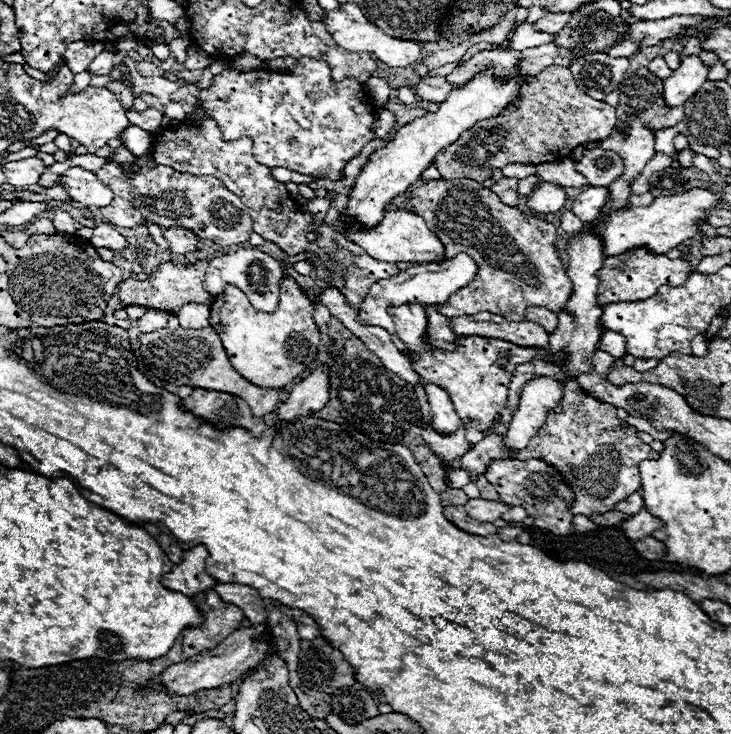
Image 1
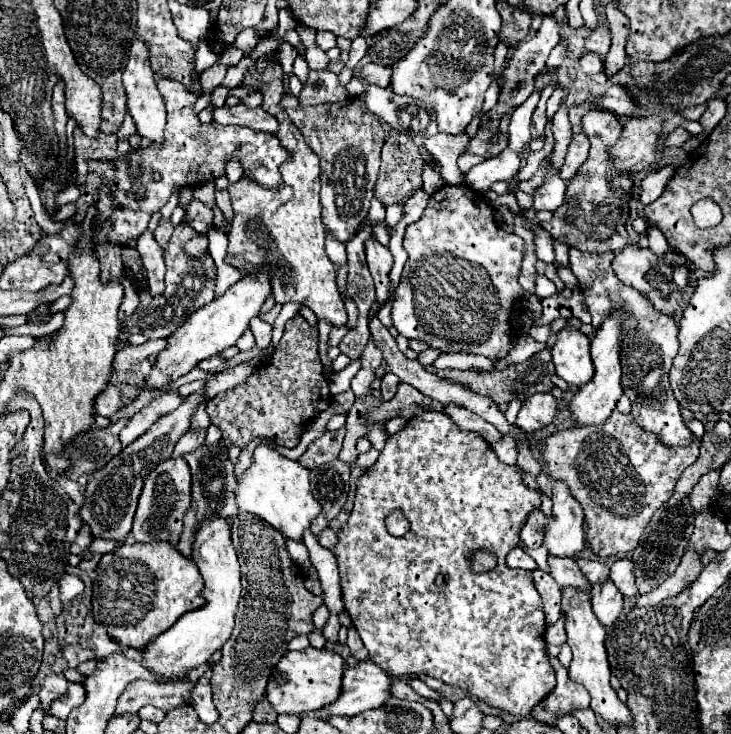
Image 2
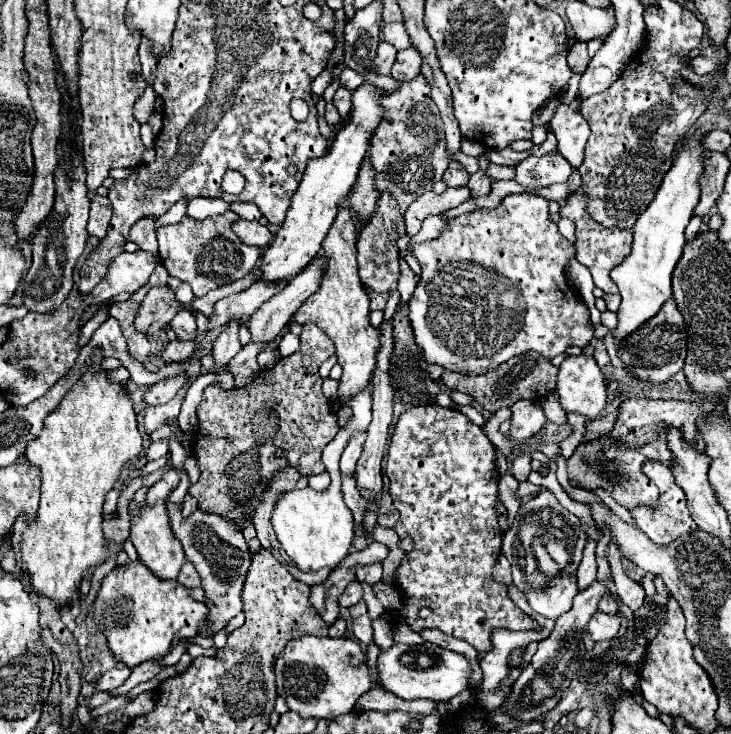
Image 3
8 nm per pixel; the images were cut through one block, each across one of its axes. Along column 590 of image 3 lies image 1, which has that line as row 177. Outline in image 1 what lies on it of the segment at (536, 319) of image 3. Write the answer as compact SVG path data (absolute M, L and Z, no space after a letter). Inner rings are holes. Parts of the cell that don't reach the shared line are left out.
M300 58L288 74L268 70L252 70L240 74L228 68L224 74L214 76L210 88L200 90L200 100L204 102L208 114L218 122L224 140L252 136L256 160L270 168L282 166L298 174L320 174L322 178L340 180L340 170L344 164L356 156L366 142L376 138L372 132L374 108L364 92L364 86L350 78L340 82L332 80L328 64L314 58Z

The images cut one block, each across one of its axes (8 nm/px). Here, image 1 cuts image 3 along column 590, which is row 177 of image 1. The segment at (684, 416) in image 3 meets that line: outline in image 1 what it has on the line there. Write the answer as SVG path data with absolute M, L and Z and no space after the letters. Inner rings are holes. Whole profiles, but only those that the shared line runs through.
M548 66L532 76L522 88L520 106L510 108L494 120L478 122L472 130L466 130L456 144L440 150L432 164L444 180L470 178L484 182L486 178L492 178L494 170L508 164L562 162L576 146L608 138L614 126L616 110L612 106L580 92L568 68Z

